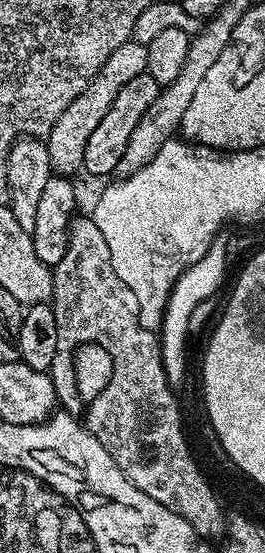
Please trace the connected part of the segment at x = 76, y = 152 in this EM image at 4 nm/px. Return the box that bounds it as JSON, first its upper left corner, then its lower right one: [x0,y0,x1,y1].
[45,40,147,176]

